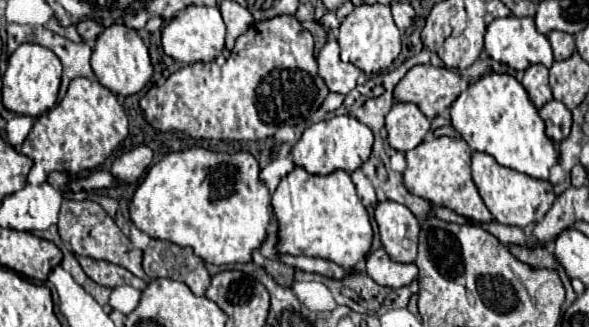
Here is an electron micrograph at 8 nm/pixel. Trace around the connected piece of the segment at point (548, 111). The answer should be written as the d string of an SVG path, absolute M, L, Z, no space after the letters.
M550 101L540 109L540 117L546 123L546 131L552 137L554 145L560 145L560 141L570 133L572 115L560 101Z

